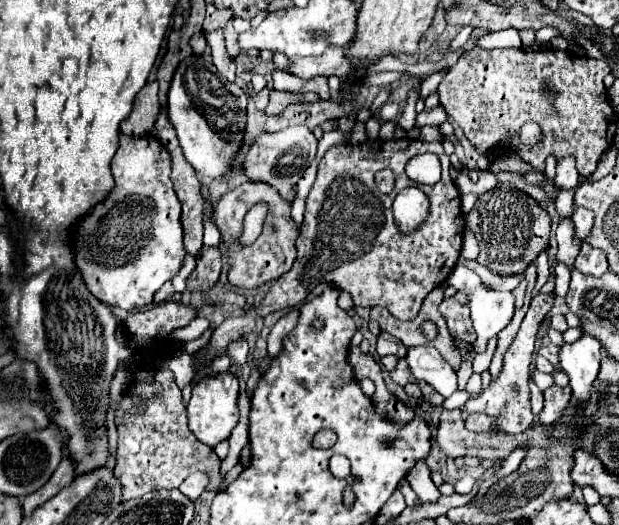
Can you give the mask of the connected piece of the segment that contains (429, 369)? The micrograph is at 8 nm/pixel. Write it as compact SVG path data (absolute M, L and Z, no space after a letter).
M417 346L407 352L409 370L417 380L431 384L443 398L449 398L457 390L457 372L441 358L431 346Z

